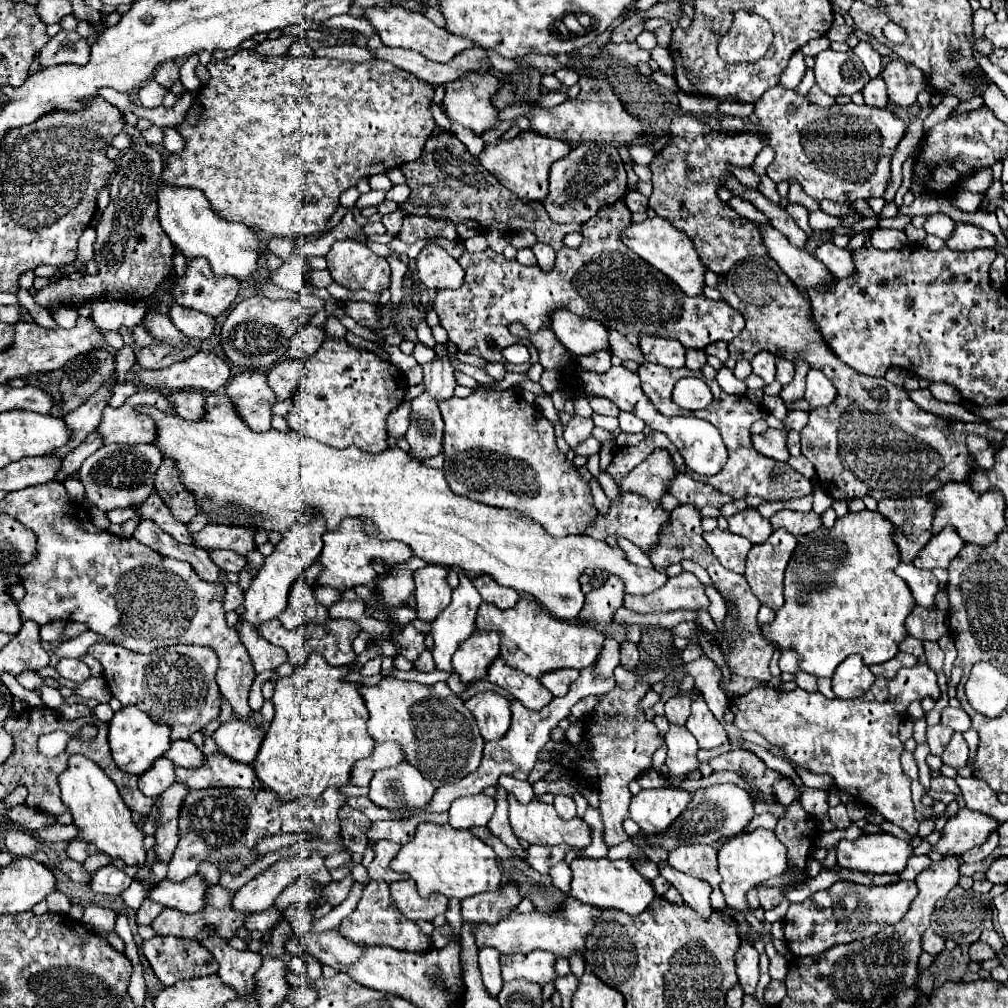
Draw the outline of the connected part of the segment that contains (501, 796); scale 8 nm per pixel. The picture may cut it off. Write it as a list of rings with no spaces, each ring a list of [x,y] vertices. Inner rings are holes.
[[[496,785],[496,795],[494,795],[494,801],[496,801],[496,811],[492,815],[492,819],[488,821],[488,831],[498,837],[508,849],[512,849],[516,853],[518,859],[522,861],[528,861],[528,853],[526,849],[520,845],[520,841],[514,837],[512,833],[512,827],[510,827],[510,821],[508,821],[508,801],[506,801],[506,789]]]

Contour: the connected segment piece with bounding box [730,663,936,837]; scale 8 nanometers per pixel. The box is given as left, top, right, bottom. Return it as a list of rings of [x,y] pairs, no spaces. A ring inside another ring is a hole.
[[[918,663],[918,665],[914,665],[912,669],[900,669],[898,675],[896,675],[894,679],[890,679],[890,681],[884,679],[884,677],[878,677],[878,681],[872,685],[872,689],[870,689],[864,697],[860,697],[860,699],[848,699],[848,701],[836,699],[836,697],[834,697],[834,699],[826,699],[822,693],[808,693],[808,691],[802,691],[802,689],[794,689],[794,691],[790,691],[790,693],[778,693],[778,691],[774,691],[774,689],[756,687],[756,689],[752,689],[752,691],[746,693],[746,695],[736,697],[736,699],[730,703],[730,709],[732,709],[734,715],[736,715],[734,725],[736,725],[738,729],[758,731],[768,743],[772,743],[774,747],[782,749],[784,755],[786,755],[786,759],[788,759],[796,769],[806,769],[806,771],[812,771],[812,773],[828,773],[828,775],[836,781],[836,787],[838,787],[838,789],[846,791],[846,793],[852,795],[852,797],[862,797],[862,805],[876,809],[886,821],[902,827],[910,837],[916,837],[916,817],[914,817],[914,803],[912,803],[912,795],[910,795],[910,777],[908,777],[908,775],[902,771],[902,767],[900,767],[900,755],[902,755],[904,747],[902,747],[902,741],[898,738],[898,728],[904,719],[906,707],[908,707],[912,701],[922,701],[926,695],[936,701],[936,693],[932,693],[932,685],[926,689],[926,671],[928,671],[926,663],[924,663],[924,665]]]

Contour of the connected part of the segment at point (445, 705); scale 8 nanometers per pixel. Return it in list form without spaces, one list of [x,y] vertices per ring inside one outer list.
[[[382,677],[378,685],[362,685],[360,695],[370,711],[370,737],[378,743],[396,741],[404,749],[406,761],[418,767],[434,787],[460,781],[478,769],[484,739],[480,737],[472,713],[464,707],[464,701],[452,693],[446,683],[420,685]]]

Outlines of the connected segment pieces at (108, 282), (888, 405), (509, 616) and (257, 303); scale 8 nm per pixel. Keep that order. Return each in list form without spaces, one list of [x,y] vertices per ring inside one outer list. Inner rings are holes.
[[[134,141],[132,147],[122,151],[118,159],[118,171],[110,181],[110,203],[96,225],[94,261],[98,265],[96,275],[82,275],[80,279],[62,277],[36,291],[34,301],[44,309],[62,305],[80,307],[98,297],[134,303],[152,295],[168,269],[172,267],[174,245],[160,229],[158,221],[158,179],[162,173],[162,155],[146,141]]]
[[[748,257],[744,261],[738,261],[726,275],[720,277],[716,289],[722,295],[722,301],[734,307],[738,313],[742,313],[746,327],[738,337],[734,337],[728,343],[728,353],[734,361],[740,359],[752,359],[758,351],[772,351],[778,353],[784,359],[804,357],[810,367],[822,371],[832,385],[836,387],[836,397],[832,405],[812,409],[810,421],[804,427],[802,435],[802,455],[814,465],[818,483],[824,493],[828,493],[832,499],[860,499],[864,495],[874,497],[876,501],[882,499],[908,499],[908,497],[924,497],[932,493],[934,489],[946,485],[948,481],[966,481],[972,461],[970,453],[976,455],[976,465],[982,469],[990,469],[994,463],[994,449],[1002,443],[1004,433],[988,429],[980,423],[962,423],[952,419],[942,419],[932,413],[926,413],[920,409],[902,387],[888,383],[886,379],[876,377],[864,377],[856,373],[852,367],[844,365],[836,355],[824,345],[824,339],[820,337],[818,329],[812,329],[816,321],[808,321],[812,317],[810,303],[800,291],[784,277],[784,271],[770,259],[770,257]]]
[[[522,595],[518,605],[506,611],[490,603],[482,603],[478,609],[478,619],[484,619],[484,629],[494,629],[500,633],[500,655],[504,661],[532,677],[540,677],[546,671],[564,667],[584,669],[598,657],[604,643],[602,631],[598,631],[594,625],[560,621],[528,595]]]
[[[254,295],[254,297],[240,301],[230,311],[230,315],[226,317],[226,321],[220,329],[218,343],[220,343],[226,359],[230,363],[234,363],[236,367],[268,369],[272,363],[276,363],[284,357],[284,353],[290,345],[290,339],[320,309],[324,309],[324,305],[314,295],[300,295],[298,299],[288,299],[288,301],[272,301],[272,299]]]

